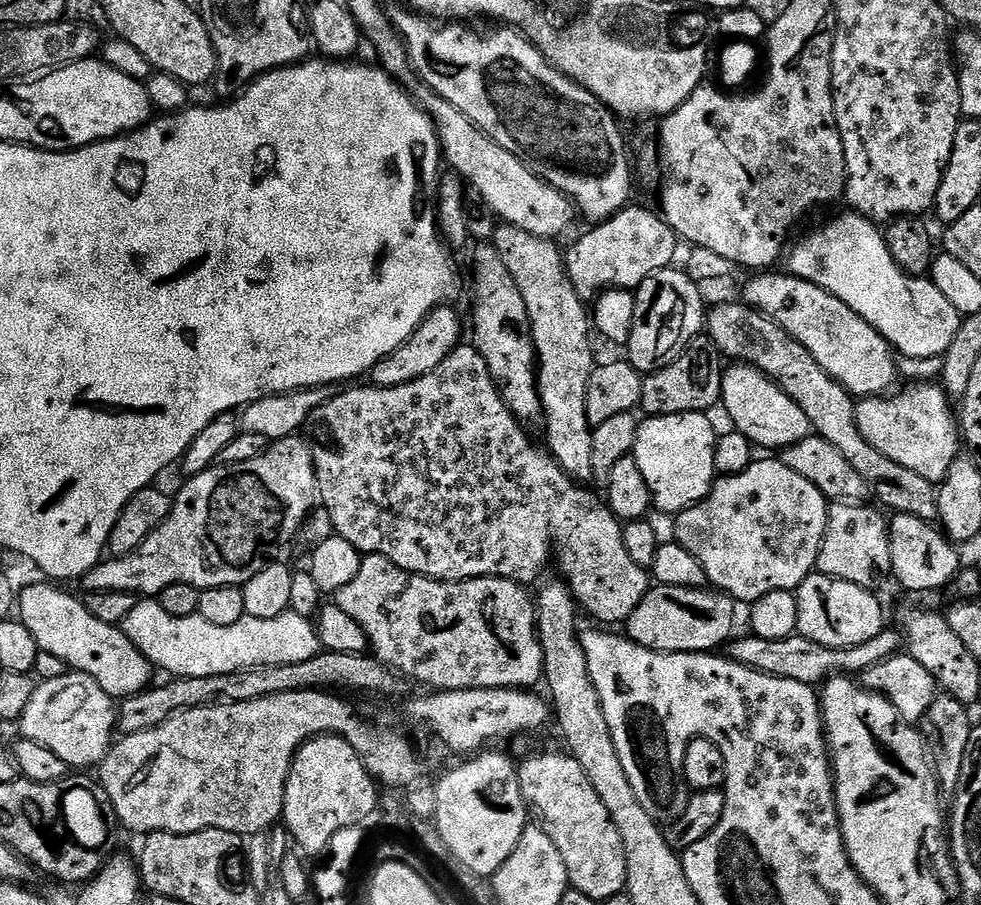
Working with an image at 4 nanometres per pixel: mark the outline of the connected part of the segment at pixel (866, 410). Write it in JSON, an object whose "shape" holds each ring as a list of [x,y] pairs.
{"shape":[[[936,382],[912,384],[898,392],[861,399],[856,406],[858,430],[878,454],[886,454],[890,462],[898,462],[898,466],[906,466],[906,470],[914,470],[914,474],[939,486],[962,452],[962,429],[953,401]]]}

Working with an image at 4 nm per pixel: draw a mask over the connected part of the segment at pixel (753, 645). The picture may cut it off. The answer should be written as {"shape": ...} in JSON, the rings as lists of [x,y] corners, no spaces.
{"shape":[[[896,630],[882,631],[878,634],[878,638],[870,638],[870,642],[862,642],[862,646],[849,648],[822,646],[818,642],[810,642],[810,638],[799,634],[790,638],[774,638],[773,640],[758,638],[751,634],[739,636],[737,635],[727,645],[727,659],[779,680],[793,680],[813,686],[823,685],[825,680],[830,680],[833,676],[855,677],[859,673],[870,670],[870,666],[878,666],[878,662],[897,655],[902,648],[902,636]]]}

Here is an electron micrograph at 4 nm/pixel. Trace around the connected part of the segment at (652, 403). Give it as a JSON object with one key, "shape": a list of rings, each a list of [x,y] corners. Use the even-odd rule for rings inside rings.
{"shape":[[[697,338],[689,344],[687,350],[678,357],[670,366],[666,366],[657,372],[649,372],[644,376],[642,386],[642,398],[640,399],[639,411],[645,417],[669,416],[670,414],[686,414],[687,412],[711,413],[711,408],[721,403],[722,382],[724,381],[725,365],[722,361],[722,353],[716,349],[716,345],[707,338]]]}

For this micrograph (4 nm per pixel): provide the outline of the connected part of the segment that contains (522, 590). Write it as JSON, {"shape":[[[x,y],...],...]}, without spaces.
{"shape":[[[364,556],[358,566],[358,574],[346,586],[342,586],[340,592],[335,593],[334,603],[354,622],[358,622],[360,629],[364,631],[364,637],[368,640],[371,655],[375,656],[380,663],[391,668],[392,671],[400,673],[409,681],[417,680],[425,684],[425,689],[439,690],[442,692],[453,692],[454,690],[470,690],[471,688],[518,688],[521,690],[532,690],[541,683],[544,675],[544,651],[540,645],[540,636],[536,632],[536,606],[533,597],[528,596],[529,589],[522,584],[515,584],[512,580],[503,580],[497,576],[483,576],[477,580],[457,580],[455,582],[441,582],[431,580],[429,576],[416,576],[413,572],[402,570],[390,562],[390,558],[381,556]]]}

